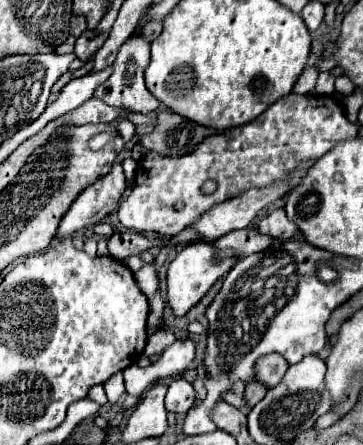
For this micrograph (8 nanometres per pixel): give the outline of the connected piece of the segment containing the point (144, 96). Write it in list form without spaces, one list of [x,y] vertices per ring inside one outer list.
[[[136,34],[136,36],[128,38],[114,60],[112,76],[96,90],[94,96],[104,100],[112,108],[124,108],[132,114],[144,114],[146,116],[146,114],[154,112],[160,106],[160,102],[150,94],[150,90],[144,84],[144,70],[146,70],[148,62],[150,62],[150,44],[144,42],[144,36]]]

